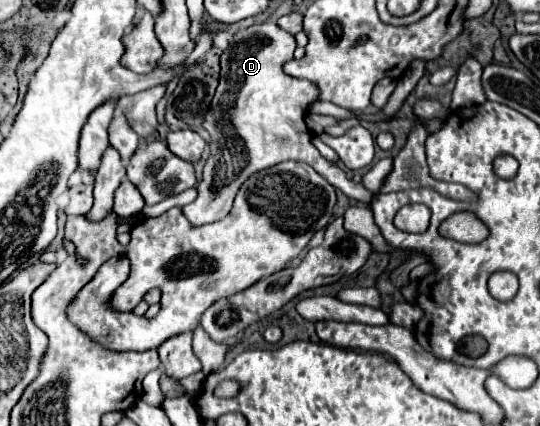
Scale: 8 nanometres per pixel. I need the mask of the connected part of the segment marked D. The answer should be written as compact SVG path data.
M260 23L252 25L248 29L242 29L234 35L230 47L220 55L220 81L214 93L214 99L210 103L210 117L204 119L204 129L210 135L208 141L208 159L202 171L202 181L198 183L198 197L190 205L184 207L186 219L192 223L192 227L200 227L206 223L214 223L224 219L230 209L232 201L240 189L240 185L252 175L262 169L274 167L282 161L302 161L314 167L330 185L340 189L344 195L370 203L372 193L366 191L360 183L352 183L346 173L334 165L322 159L318 149L312 145L312 133L308 131L304 117L308 113L308 107L318 101L318 85L308 81L308 79L298 79L288 73L284 73L284 63L294 59L294 49L296 49L296 39L282 31L276 23Z

